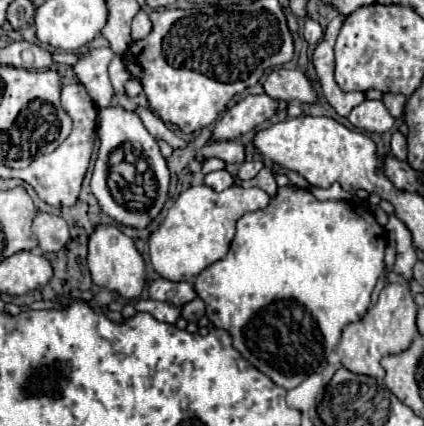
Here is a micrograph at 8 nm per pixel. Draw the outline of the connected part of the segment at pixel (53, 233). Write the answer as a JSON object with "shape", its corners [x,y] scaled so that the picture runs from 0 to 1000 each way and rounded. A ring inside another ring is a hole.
{"shape":[[[90,502],[80,512],[75,540],[90,559],[90,582],[99,592],[137,592],[160,563],[165,563],[165,545],[160,545],[160,526],[151,521],[151,512],[142,507],[123,507],[123,502]]]}

